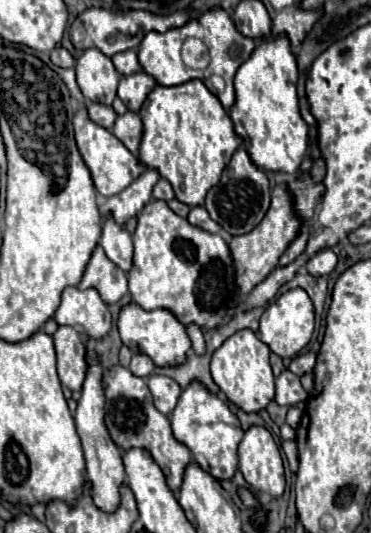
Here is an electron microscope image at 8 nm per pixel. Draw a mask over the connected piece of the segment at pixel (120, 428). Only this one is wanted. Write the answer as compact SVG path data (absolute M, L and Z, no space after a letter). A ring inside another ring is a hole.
M116 365L106 371L106 425L118 447L124 451L130 447L144 447L152 453L154 461L166 475L166 483L172 491L178 491L182 485L184 469L192 461L192 455L186 445L174 439L170 429L170 419L162 415L152 401L152 393L142 377L132 375L122 365Z

